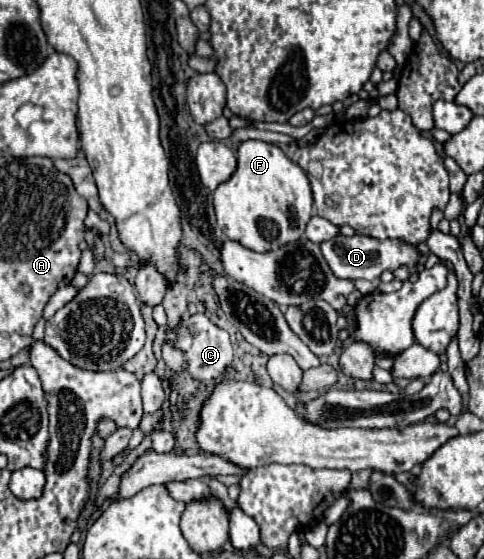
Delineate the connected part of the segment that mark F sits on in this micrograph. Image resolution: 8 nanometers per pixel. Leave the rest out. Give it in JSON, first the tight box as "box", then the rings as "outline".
{"box":[213,139,313,253],"outline":[[[247,139],[237,147],[235,173],[213,191],[213,207],[217,215],[217,225],[221,225],[227,237],[241,241],[241,245],[245,245],[247,249],[265,253],[269,249],[279,249],[289,241],[297,241],[303,235],[305,225],[313,215],[313,197],[305,171],[299,165],[295,165],[277,145],[257,139]]]}

